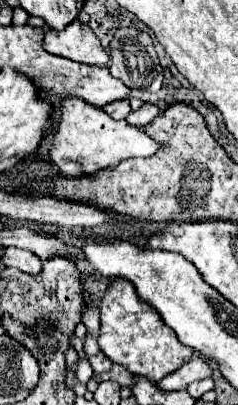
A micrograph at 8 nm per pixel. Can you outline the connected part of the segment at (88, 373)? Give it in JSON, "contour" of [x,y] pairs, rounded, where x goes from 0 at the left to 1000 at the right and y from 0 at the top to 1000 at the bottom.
{"contour":[[[332,886],[319,909],[319,931],[328,941],[353,951],[366,948],[395,916],[370,889]]]}

